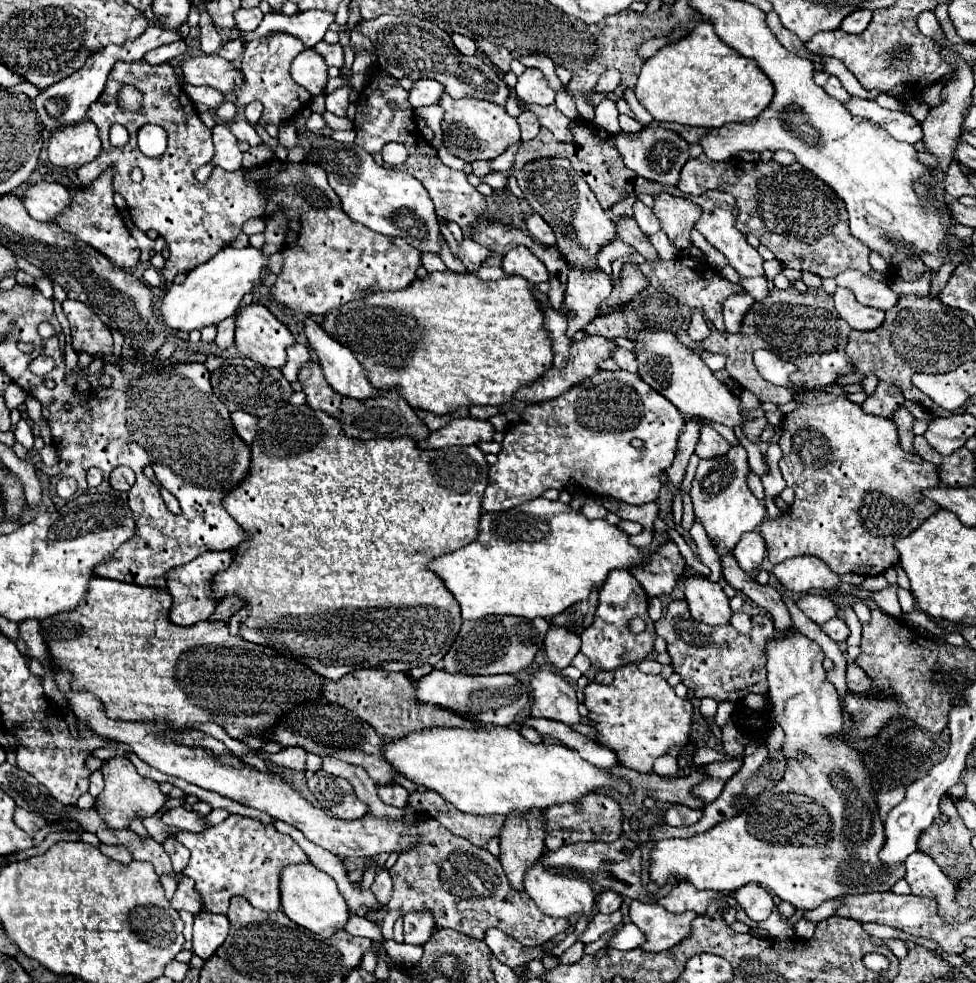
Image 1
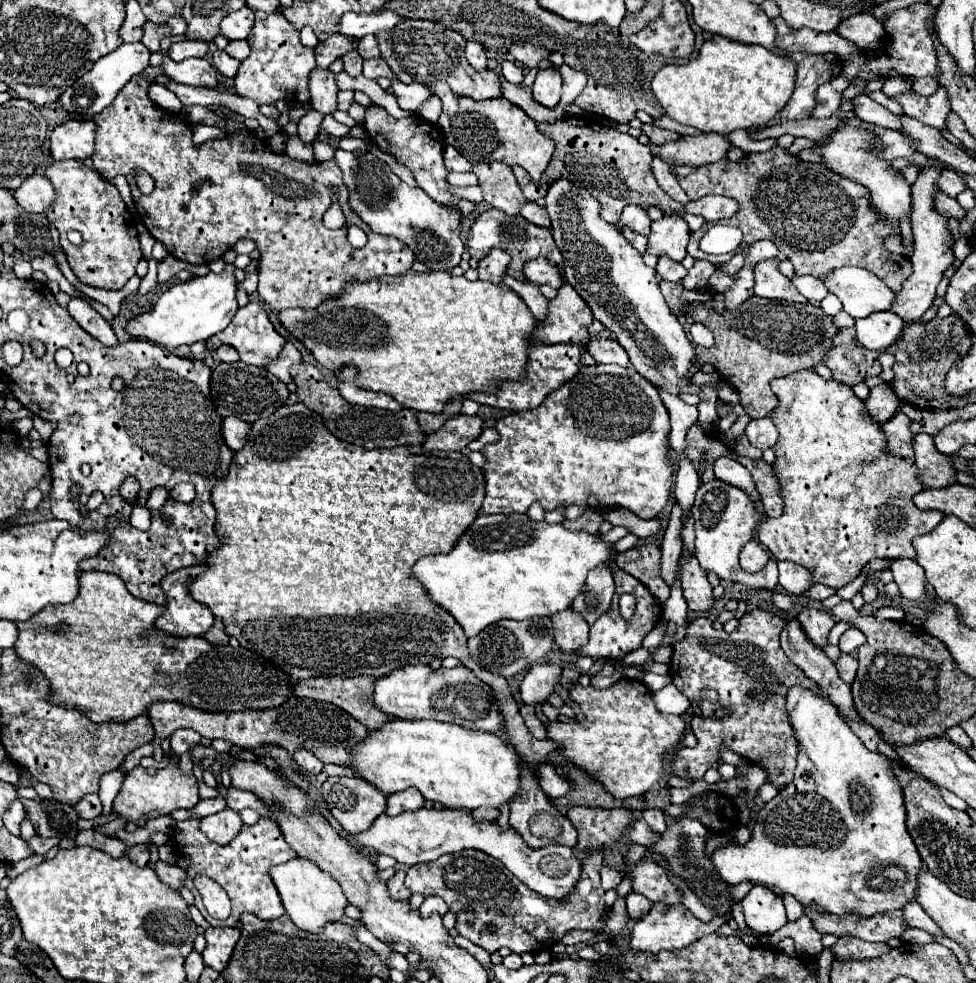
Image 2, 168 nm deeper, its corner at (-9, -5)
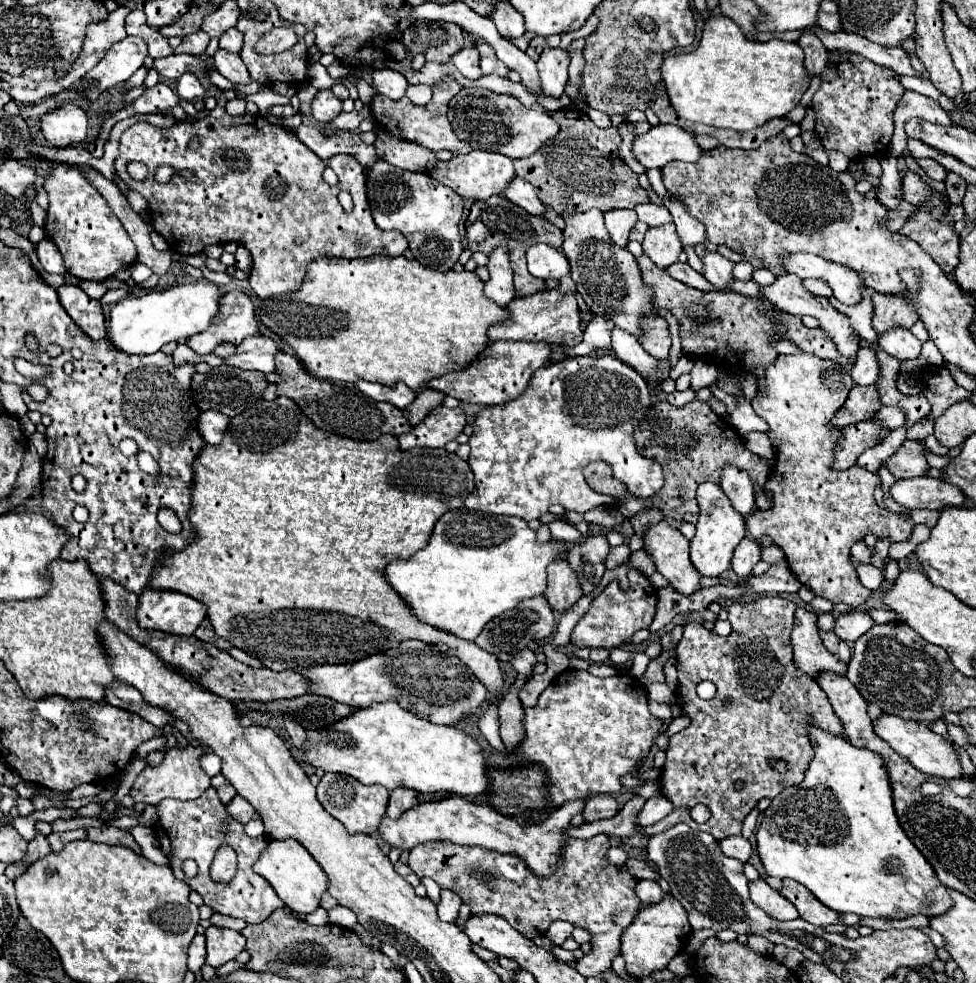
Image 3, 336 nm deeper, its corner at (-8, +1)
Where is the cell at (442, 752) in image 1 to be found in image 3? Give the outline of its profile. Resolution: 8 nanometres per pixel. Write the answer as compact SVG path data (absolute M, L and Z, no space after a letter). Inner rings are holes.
M388 701L388 703L380 703L380 705L370 705L366 709L354 709L348 717L336 721L334 725L330 727L324 727L324 729L306 729L306 743L304 743L304 757L306 757L306 763L310 763L312 767L316 769L322 769L322 771L328 771L328 773L344 773L344 775L350 775L354 779L358 779L360 783L364 785L382 785L386 787L388 791L396 789L396 787L406 787L406 789L414 789L418 793L450 793L450 795L460 795L460 797L476 797L480 795L486 787L488 787L488 779L486 779L486 765L484 765L484 753L480 749L480 745L476 743L474 737L466 735L464 731L458 731L456 727L448 727L448 725L434 725L430 723L428 719L420 719L416 717L414 713L402 709L398 703L394 701Z

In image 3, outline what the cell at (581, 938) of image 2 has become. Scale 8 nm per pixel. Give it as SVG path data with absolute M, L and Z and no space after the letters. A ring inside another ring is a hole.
M554 921L548 931L546 931L546 937L554 943L554 945L562 945L570 935L572 935L572 925L566 923L566 921Z

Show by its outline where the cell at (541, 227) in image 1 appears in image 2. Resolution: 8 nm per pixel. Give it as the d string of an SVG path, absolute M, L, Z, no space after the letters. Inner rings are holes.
M525 203L523 209L521 209L521 215L523 215L529 223L533 223L533 225L539 225L539 227L545 227L545 229L551 227L551 221L549 221L547 211L545 211L543 207L539 207L537 203Z

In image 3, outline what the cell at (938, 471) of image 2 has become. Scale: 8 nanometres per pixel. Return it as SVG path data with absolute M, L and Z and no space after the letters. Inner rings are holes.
M906 439L890 459L882 461L882 467L886 467L896 479L920 477L928 469L924 447L918 441Z

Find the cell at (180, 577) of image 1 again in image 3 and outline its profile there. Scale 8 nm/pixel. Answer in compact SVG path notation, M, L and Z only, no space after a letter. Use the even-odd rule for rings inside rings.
M144 587L138 597L136 619L142 629L170 635L192 635L204 621L206 607L176 591L154 591Z

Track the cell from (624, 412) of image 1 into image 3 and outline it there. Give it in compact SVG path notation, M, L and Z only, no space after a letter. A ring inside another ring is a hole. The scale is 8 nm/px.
M566 357L558 363L552 363L548 367L540 367L538 373L534 371L534 377L530 379L526 391L510 401L510 403L502 403L502 405L492 405L492 407L484 407L482 411L478 411L474 415L474 421L472 421L472 427L474 427L474 435L470 437L470 457L468 457L468 465L474 473L474 489L472 493L464 499L464 505L468 509L474 509L474 511L486 511L486 513L492 513L492 515L512 515L512 517L520 517L524 521L532 521L532 519L538 519L542 513L548 511L550 505L558 503L562 505L566 511L576 511L576 513L586 513L590 509L596 509L600 505L612 505L614 499L612 497L606 497L606 495L598 495L596 491L592 491L588 487L588 483L584 481L582 477L582 467L590 461L606 461L612 465L614 469L614 477L618 477L622 483L626 483L628 491L636 497L652 497L656 495L660 489L662 489L662 467L654 461L654 459L646 459L642 457L638 451L636 451L636 445L634 445L634 429L638 427L638 421L642 421L642 417L646 417L646 413L650 411L652 407L652 395L650 395L650 389L646 385L646 381L632 369L632 367L626 367L620 359L616 357L602 357L602 359L596 359L596 357Z

